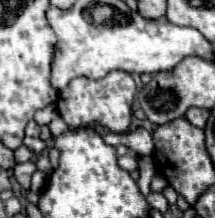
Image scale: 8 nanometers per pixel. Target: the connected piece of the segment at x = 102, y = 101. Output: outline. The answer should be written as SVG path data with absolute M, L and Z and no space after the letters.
M110 71L102 79L86 79L76 77L68 83L68 87L58 97L58 113L72 127L90 127L102 125L114 133L124 133L130 127L132 101L136 95L136 83L126 71Z

